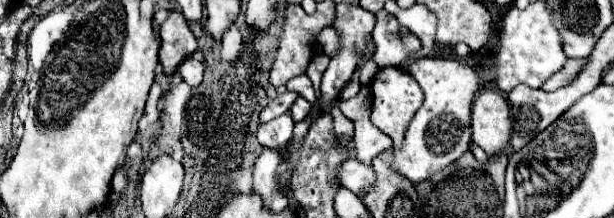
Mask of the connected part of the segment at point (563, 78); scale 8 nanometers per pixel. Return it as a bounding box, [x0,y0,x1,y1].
[541,59,585,91]

